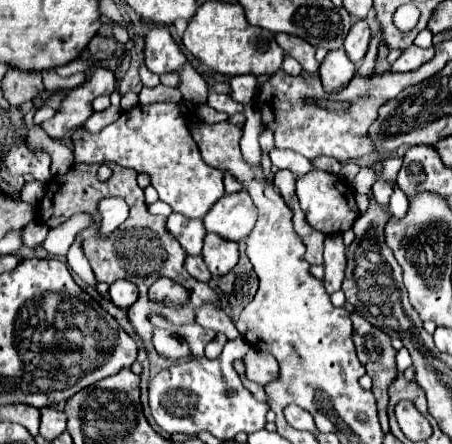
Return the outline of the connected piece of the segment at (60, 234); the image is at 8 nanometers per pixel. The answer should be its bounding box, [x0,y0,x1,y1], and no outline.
[44,214,92,256]

